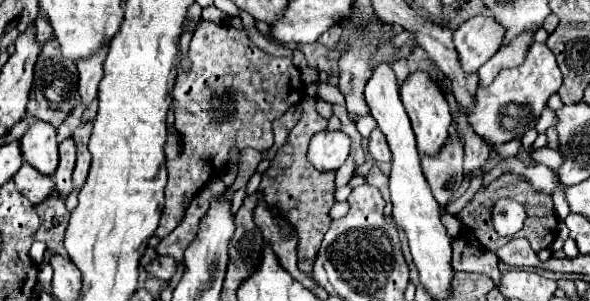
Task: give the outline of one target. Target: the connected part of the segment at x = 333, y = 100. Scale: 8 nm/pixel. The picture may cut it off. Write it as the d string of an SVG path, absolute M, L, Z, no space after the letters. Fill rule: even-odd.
M319 82L317 89L318 98L329 102L332 105L339 104L346 106L345 98L337 86Z

